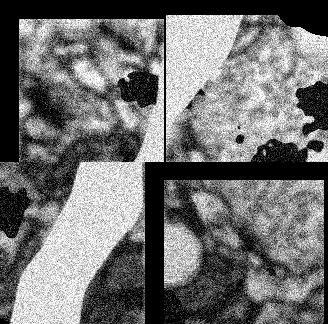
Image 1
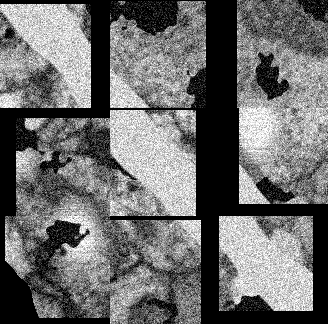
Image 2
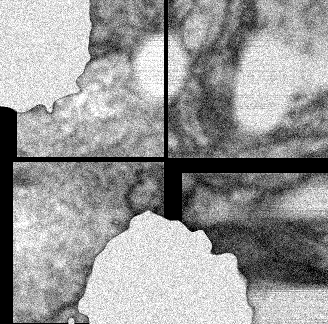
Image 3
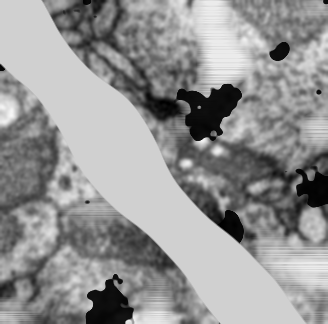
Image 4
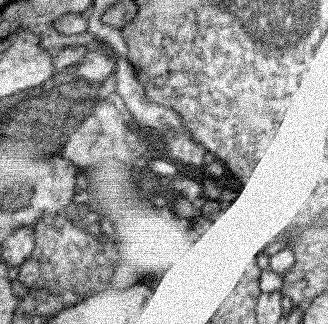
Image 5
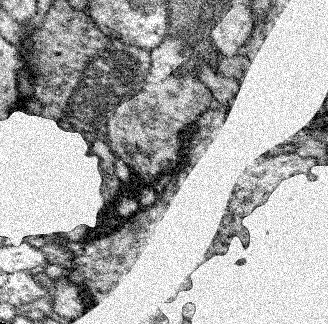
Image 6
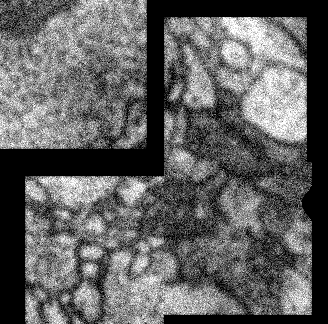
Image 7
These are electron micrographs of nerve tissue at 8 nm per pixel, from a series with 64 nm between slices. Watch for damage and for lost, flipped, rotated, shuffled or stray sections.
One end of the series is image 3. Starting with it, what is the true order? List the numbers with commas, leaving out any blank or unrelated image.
3, 1, 7, 5, 4, 6, 2

